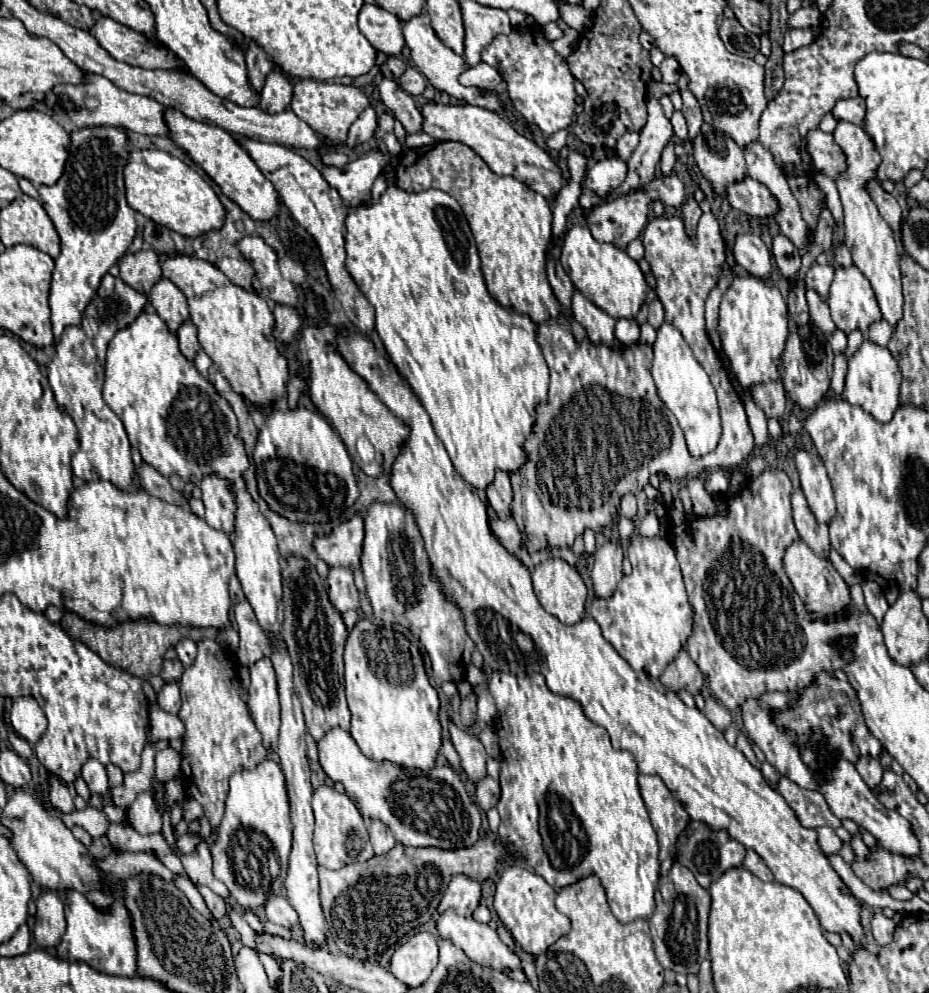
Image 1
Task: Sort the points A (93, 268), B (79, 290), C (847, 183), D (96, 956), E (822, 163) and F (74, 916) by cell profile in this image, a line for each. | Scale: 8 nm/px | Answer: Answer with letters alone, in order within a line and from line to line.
A B
C
D F
E

